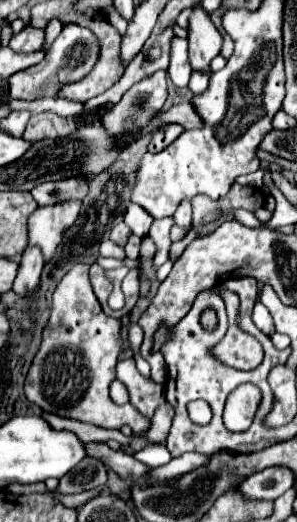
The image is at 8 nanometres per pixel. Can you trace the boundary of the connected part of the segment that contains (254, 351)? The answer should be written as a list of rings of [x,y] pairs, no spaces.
[[[215,287],[217,293],[221,293],[225,305],[227,305],[227,315],[229,315],[229,331],[223,337],[221,345],[213,349],[213,355],[225,361],[227,365],[233,365],[235,369],[255,369],[263,361],[263,349],[261,343],[243,331],[237,325],[239,319],[239,297],[231,291],[223,291],[221,287]]]

